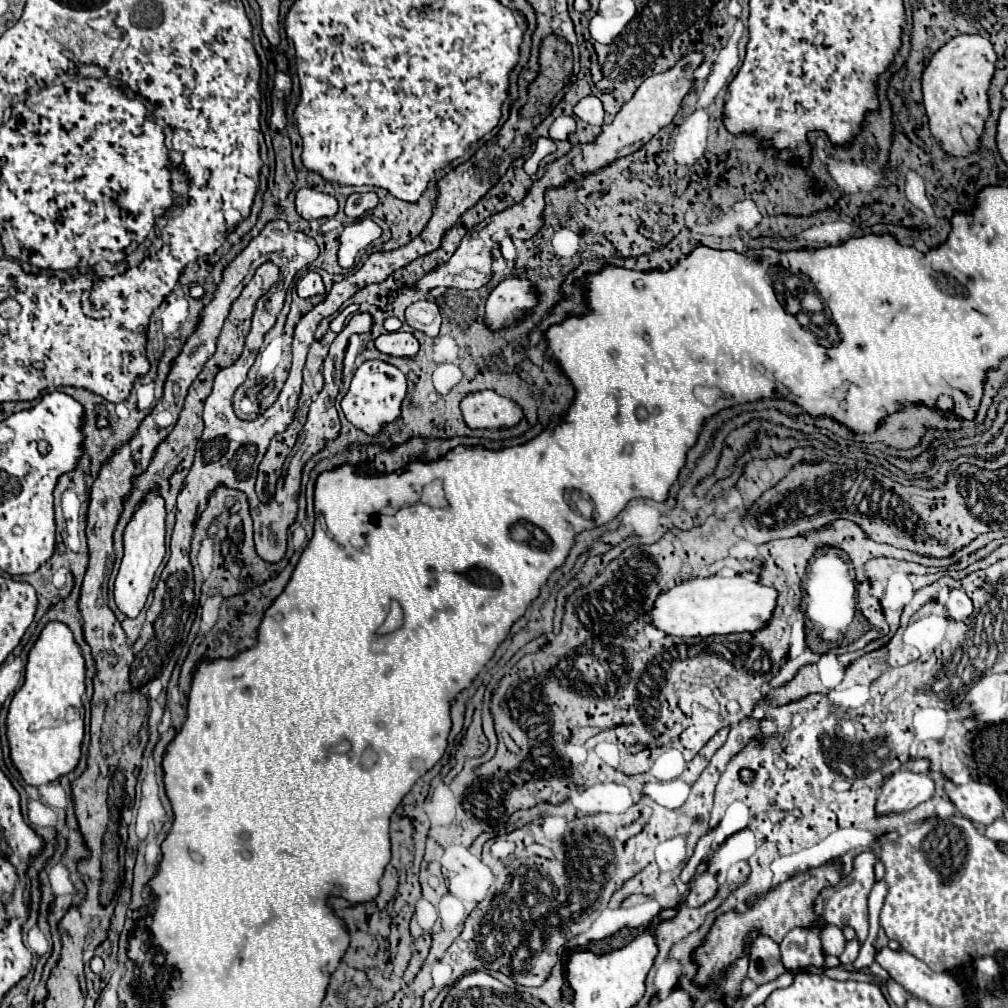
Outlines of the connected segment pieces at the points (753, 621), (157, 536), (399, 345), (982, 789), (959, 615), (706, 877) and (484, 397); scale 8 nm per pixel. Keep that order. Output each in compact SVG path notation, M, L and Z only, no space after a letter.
M719 574L705 578L691 578L661 592L649 612L651 624L673 636L713 636L733 632L755 632L763 628L775 608L777 592L741 576L725 578Z
M151 488L145 498L137 504L131 520L125 526L123 532L123 560L119 566L119 574L115 578L113 598L117 608L127 618L137 618L137 614L143 610L145 600L151 590L153 576L163 562L165 556L165 500L161 500L161 492L157 488Z
M383 332L375 338L375 348L389 356L413 358L419 352L419 340L413 336L413 332Z
M971 780L965 786L955 786L947 782L945 792L949 800L957 806L957 810L979 826L987 826L995 818L1003 816L1003 808L1005 808L1003 800L999 798L997 790L989 784Z
M953 588L947 600L947 616L951 616L953 620L963 620L971 614L973 614L971 598L965 594L963 588Z
M705 872L697 878L693 878L693 884L691 884L691 892L687 896L687 906L691 908L699 908L701 904L709 902L715 898L719 890L719 882L717 882L717 876L711 874L711 872Z
M489 390L467 394L461 400L461 410L469 428L513 426L521 420L521 408L515 402Z

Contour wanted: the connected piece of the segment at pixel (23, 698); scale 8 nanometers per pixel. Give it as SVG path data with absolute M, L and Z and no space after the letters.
M47 622L29 650L25 682L15 692L7 712L9 758L23 780L41 786L71 772L81 756L85 662L71 630L61 622Z

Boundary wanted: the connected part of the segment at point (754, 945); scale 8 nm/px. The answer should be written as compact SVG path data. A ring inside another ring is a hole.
M759 934L751 942L749 958L751 958L749 978L755 984L765 984L785 972L785 966L781 964L781 958L779 958L779 944L773 942L769 936Z

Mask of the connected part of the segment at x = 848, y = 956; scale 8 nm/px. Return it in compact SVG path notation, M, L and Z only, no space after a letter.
M857 938L849 940L849 942L845 944L845 950L843 950L843 954L839 956L841 964L843 964L843 966L849 966L849 964L853 964L853 960L859 956L859 950L861 950L861 942L859 942Z

